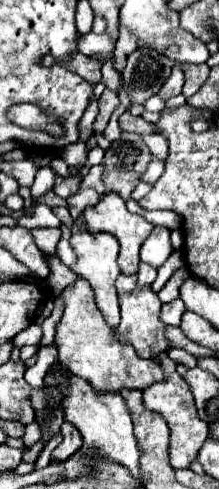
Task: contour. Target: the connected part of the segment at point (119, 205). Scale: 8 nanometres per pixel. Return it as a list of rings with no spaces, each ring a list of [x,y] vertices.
[[[109,192],[105,194],[103,198],[99,198],[99,202],[95,206],[87,206],[85,208],[85,214],[83,214],[85,222],[87,222],[87,230],[93,230],[93,232],[103,232],[103,230],[109,230],[111,234],[117,236],[119,244],[121,244],[121,252],[119,252],[119,266],[121,266],[121,272],[127,272],[127,274],[135,274],[137,268],[139,268],[139,248],[141,244],[149,238],[151,230],[153,230],[153,224],[147,222],[143,216],[139,214],[131,214],[125,206],[125,200],[115,194],[115,192]]]

